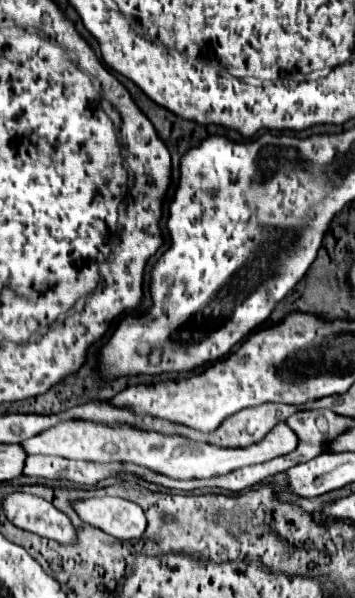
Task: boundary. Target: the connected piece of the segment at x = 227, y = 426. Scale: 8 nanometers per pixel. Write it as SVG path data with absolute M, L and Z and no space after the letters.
M268 402L264 406L254 406L228 416L212 432L200 432L200 430L184 426L184 430L182 432L176 430L176 434L184 434L204 442L218 442L218 446L248 446L264 438L264 434L268 434L268 430L272 430L276 422L286 420L296 410L298 406L280 406L280 404Z

